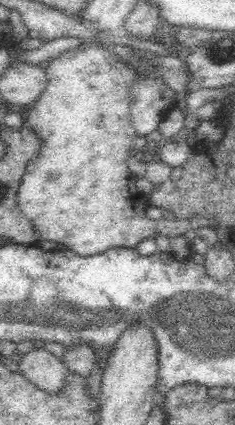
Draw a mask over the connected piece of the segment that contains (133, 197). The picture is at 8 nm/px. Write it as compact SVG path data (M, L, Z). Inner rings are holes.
M82 43L79 47L69 48L71 49L70 51L60 52L59 55L53 57L48 62L48 66L44 69L46 71L45 91L33 103L34 109L28 114L27 120L27 123L33 128L35 135L41 138L41 153L33 161L29 161L27 167L25 167L25 173L23 173L23 179L21 179L21 185L19 185L17 191L17 205L21 212L32 221L35 231L39 234L39 240L61 242L67 250L74 251L76 255L89 257L97 255L97 253L104 253L107 249L114 247L135 248L137 243L143 241L143 239L155 239L157 235L165 235L165 237L171 239L183 235L191 236L200 227L215 227L217 220L215 218L205 218L203 214L197 214L190 218L177 218L168 215L159 219L147 217L149 204L142 191L136 185L133 185L134 179L128 168L130 149L133 140L137 137L136 131L133 128L133 122L131 122L131 116L129 116L129 107L131 107L132 99L128 95L128 87L136 78L136 72L131 66L127 66L121 60L116 59L112 51L106 47Z

